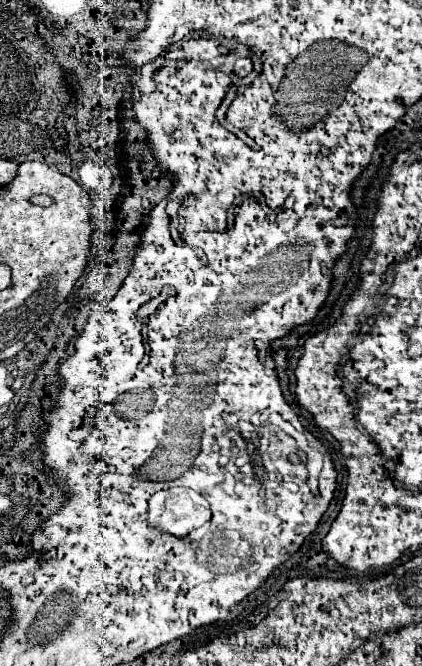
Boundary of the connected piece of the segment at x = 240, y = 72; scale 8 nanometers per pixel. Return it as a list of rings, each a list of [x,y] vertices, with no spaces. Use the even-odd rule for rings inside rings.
[[[237,57],[237,59],[233,61],[231,73],[237,75],[237,77],[245,77],[245,75],[251,73],[251,63],[253,63],[253,61],[251,61],[249,57]]]

